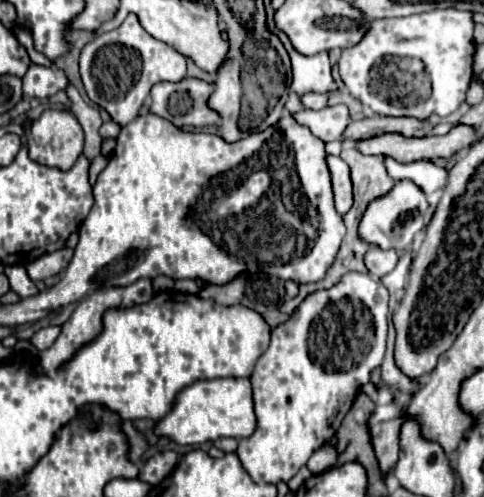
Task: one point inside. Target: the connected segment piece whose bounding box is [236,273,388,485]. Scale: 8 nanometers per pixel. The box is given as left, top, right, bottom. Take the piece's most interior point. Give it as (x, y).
(304, 384)

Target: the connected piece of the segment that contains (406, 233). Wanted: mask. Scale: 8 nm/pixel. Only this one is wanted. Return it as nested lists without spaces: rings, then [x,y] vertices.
[[[398,181],[386,195],[376,197],[368,203],[360,223],[358,223],[358,237],[368,245],[376,245],[380,249],[396,249],[402,251],[412,245],[414,235],[424,225],[424,213],[428,209],[424,193],[412,181]]]

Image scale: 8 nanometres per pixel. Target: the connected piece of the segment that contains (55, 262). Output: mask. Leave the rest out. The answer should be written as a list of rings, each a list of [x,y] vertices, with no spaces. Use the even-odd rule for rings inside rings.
[[[64,247],[64,249],[58,249],[54,253],[50,253],[50,255],[42,255],[34,263],[28,263],[26,271],[28,271],[28,275],[30,275],[32,281],[40,281],[40,279],[58,275],[70,263],[72,253],[74,253],[72,249]]]

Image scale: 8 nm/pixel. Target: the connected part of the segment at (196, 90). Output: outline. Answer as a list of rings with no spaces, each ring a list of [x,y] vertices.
[[[190,77],[178,83],[158,83],[150,91],[150,111],[176,127],[216,125],[220,117],[206,105],[212,91],[210,83]]]

